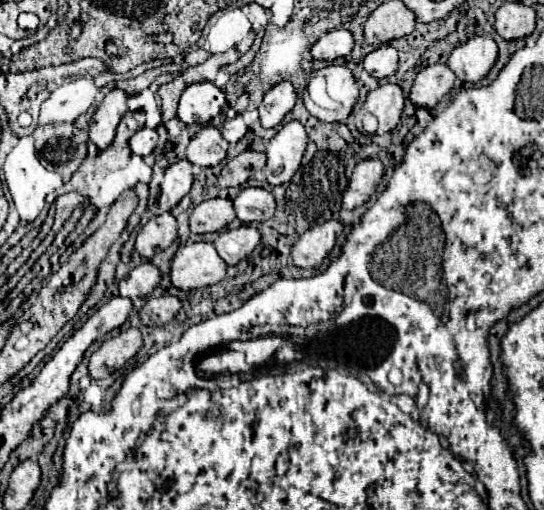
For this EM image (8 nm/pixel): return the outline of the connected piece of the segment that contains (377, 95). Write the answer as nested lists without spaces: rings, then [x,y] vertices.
[[[398,84],[378,86],[376,90],[372,90],[368,94],[364,106],[356,114],[356,126],[358,126],[358,130],[362,130],[362,118],[364,118],[366,112],[370,112],[378,118],[376,134],[390,132],[400,122],[402,110],[404,110],[404,92],[402,92],[402,88]]]

